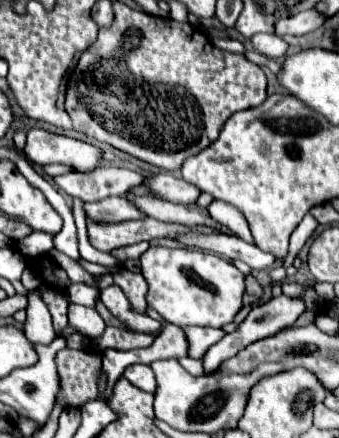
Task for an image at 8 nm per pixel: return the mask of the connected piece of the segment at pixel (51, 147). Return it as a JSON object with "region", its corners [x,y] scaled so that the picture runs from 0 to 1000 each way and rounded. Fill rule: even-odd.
{"region":[[[88,297],[83,301],[83,324],[71,338],[71,352],[100,370],[100,374],[201,374],[224,393],[260,393],[277,388],[295,356],[295,342],[271,329],[147,306],[136,297]]]}

